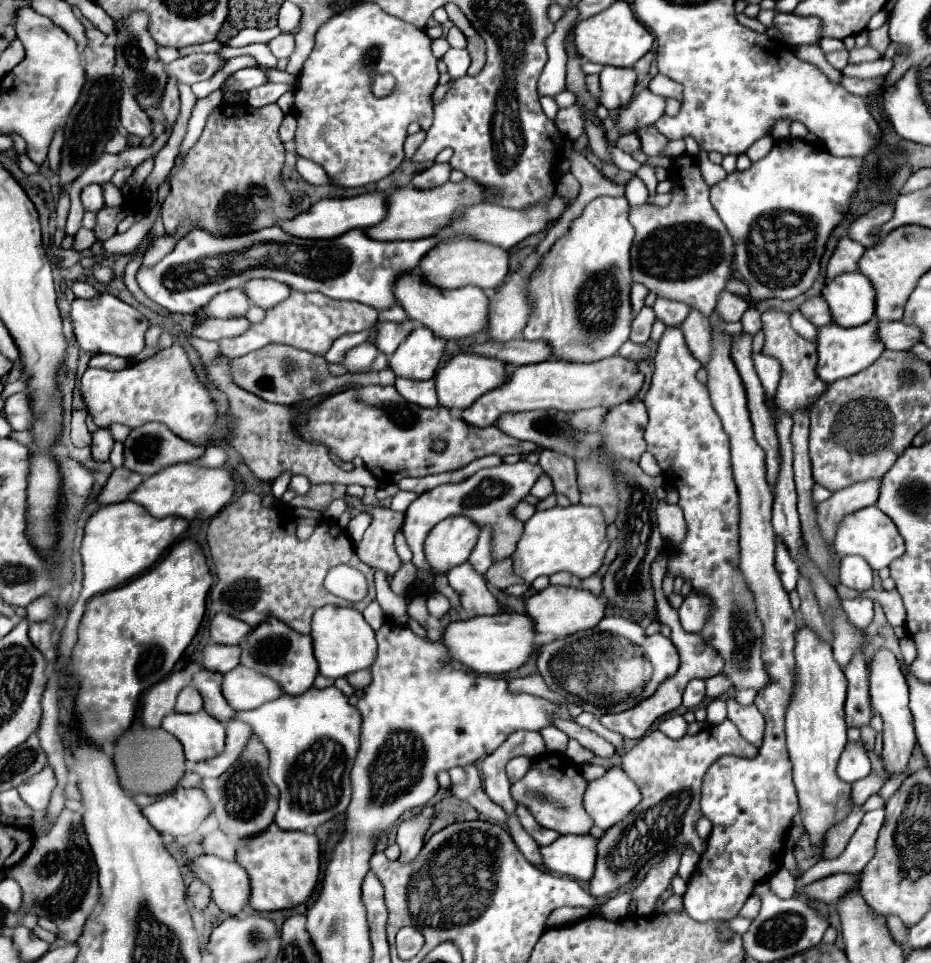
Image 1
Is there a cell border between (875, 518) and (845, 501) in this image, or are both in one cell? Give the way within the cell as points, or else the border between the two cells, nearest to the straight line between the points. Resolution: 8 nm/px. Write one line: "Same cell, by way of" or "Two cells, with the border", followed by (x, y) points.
Two cells, with the border (832, 547), (839, 521), (844, 516), (856, 512), (856, 510), (876, 505)

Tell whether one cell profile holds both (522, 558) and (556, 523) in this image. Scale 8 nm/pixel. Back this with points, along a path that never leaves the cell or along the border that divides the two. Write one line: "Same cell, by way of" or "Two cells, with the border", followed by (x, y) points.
Same cell, by way of (540, 546)

